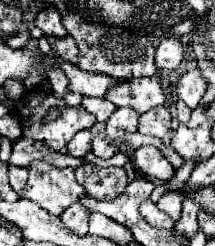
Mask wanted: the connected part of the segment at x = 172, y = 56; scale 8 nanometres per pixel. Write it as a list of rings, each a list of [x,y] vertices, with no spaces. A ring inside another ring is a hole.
[[[165,38],[157,46],[155,64],[159,70],[173,70],[181,64],[181,60],[183,60],[183,46],[177,38]]]

